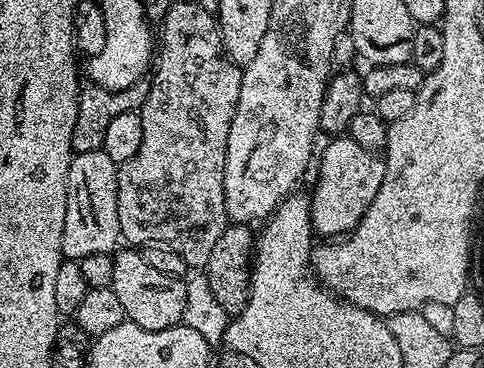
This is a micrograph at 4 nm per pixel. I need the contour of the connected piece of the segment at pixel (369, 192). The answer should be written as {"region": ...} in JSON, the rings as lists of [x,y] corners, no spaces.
{"region":[[[334,137],[329,142],[323,151],[321,148],[320,158],[316,163],[318,180],[310,195],[310,224],[319,236],[345,237],[364,217],[368,205],[372,205],[372,197],[380,193],[386,161],[381,154],[370,151],[355,139]]]}

